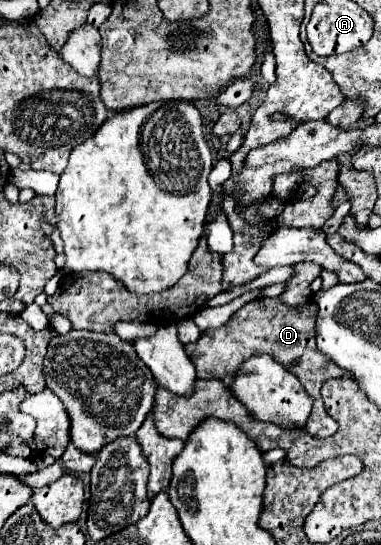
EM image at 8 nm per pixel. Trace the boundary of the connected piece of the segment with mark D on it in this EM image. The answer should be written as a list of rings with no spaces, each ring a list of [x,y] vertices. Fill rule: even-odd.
[[[257,298],[255,302],[247,302],[239,308],[225,326],[211,328],[201,334],[197,342],[185,344],[187,356],[195,362],[199,378],[221,378],[227,386],[235,376],[235,370],[247,360],[251,354],[275,354],[275,360],[283,364],[291,374],[299,378],[305,392],[313,398],[313,410],[307,418],[307,432],[317,438],[327,438],[337,432],[337,422],[327,414],[321,400],[321,386],[327,378],[347,376],[345,370],[339,370],[329,358],[319,354],[315,346],[315,314],[317,308],[307,304],[307,310],[299,310],[299,314],[291,314],[279,298]]]

